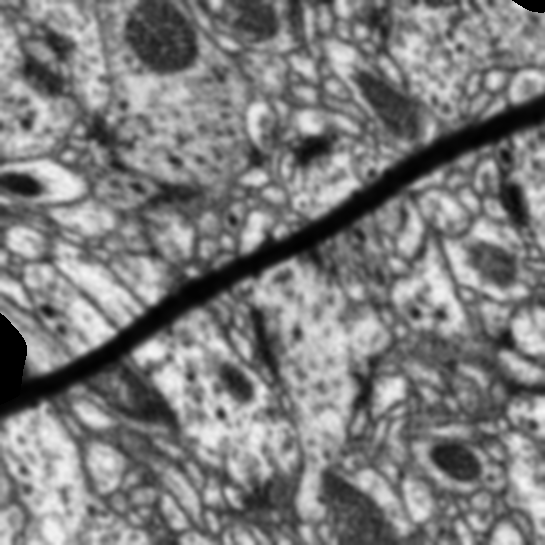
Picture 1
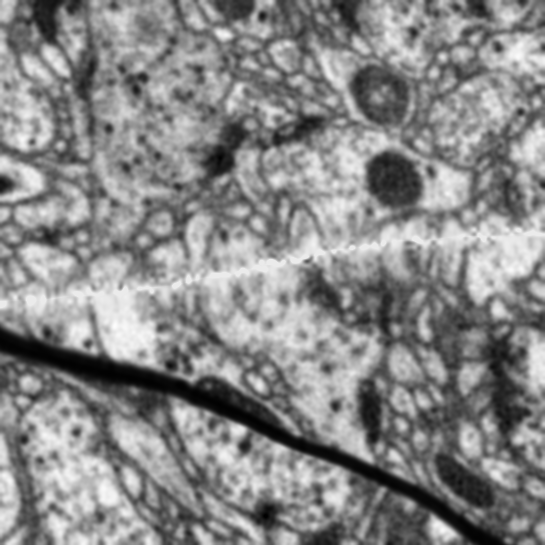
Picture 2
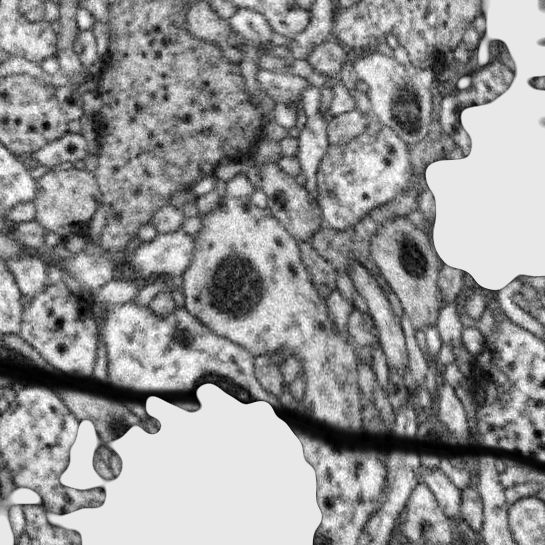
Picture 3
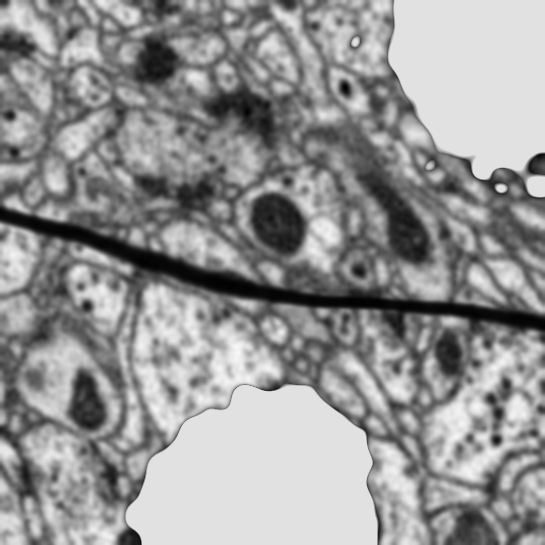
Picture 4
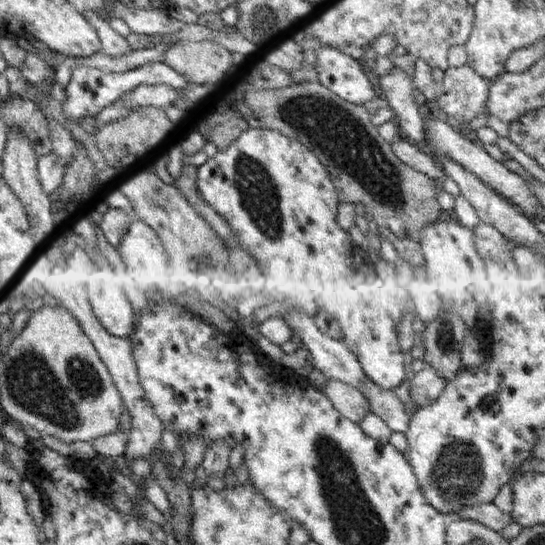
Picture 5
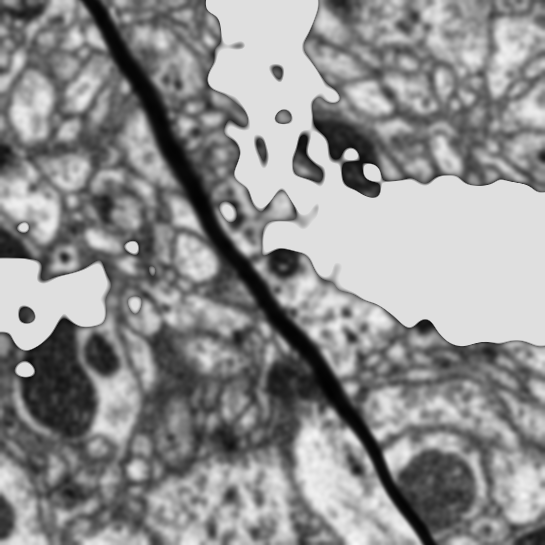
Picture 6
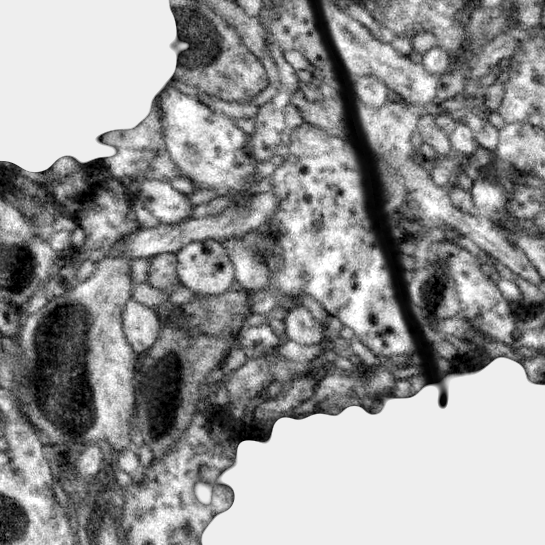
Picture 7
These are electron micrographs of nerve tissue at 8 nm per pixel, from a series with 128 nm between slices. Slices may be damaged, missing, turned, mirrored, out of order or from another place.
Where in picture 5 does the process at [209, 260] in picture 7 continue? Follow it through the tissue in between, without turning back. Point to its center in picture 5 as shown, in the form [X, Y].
[142, 252]

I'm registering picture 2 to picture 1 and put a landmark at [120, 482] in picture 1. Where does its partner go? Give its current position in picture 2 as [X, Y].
[138, 494]

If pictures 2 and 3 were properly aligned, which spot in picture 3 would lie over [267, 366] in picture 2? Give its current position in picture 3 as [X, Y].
[273, 362]

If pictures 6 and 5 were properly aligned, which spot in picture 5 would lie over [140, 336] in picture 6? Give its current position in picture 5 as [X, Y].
[122, 340]

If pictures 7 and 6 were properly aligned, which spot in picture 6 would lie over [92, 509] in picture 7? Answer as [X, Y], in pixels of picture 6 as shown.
[86, 507]

